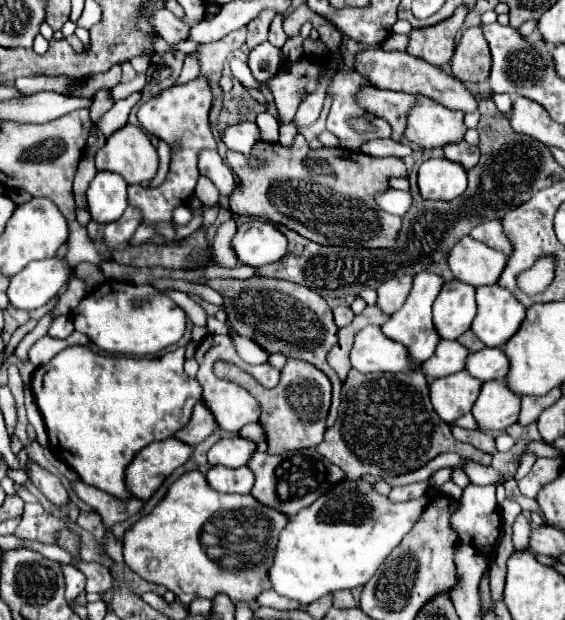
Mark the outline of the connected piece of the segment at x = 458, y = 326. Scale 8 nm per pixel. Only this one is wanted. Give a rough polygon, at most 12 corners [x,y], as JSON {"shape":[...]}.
{"shape":[[460,280],[442,286],[434,324],[456,340],[478,312],[476,288]]}

